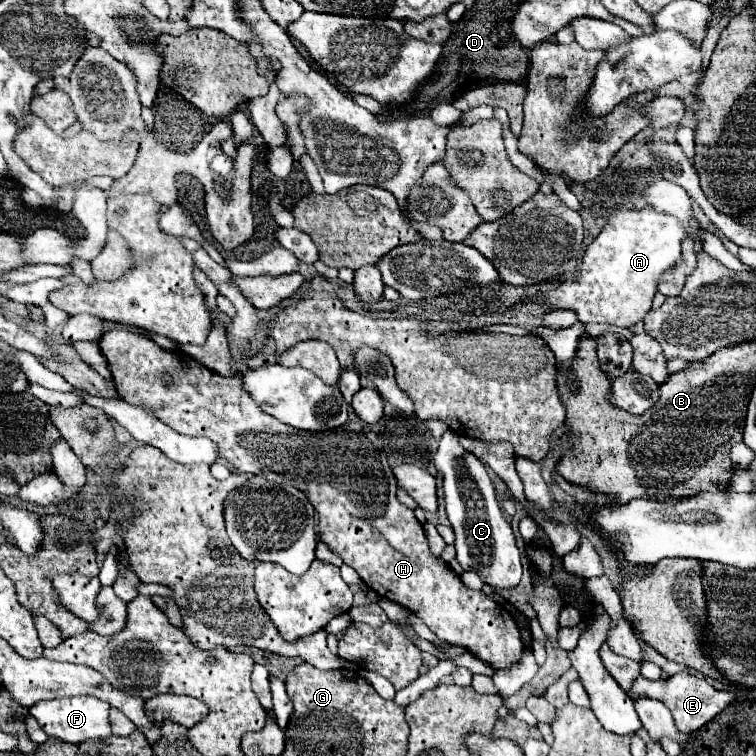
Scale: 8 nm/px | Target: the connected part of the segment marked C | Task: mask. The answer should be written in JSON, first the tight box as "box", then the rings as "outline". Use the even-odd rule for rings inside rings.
{"box":[434,430,522,588],"outline":[[[446,430],[440,440],[440,448],[434,456],[434,466],[444,478],[444,494],[446,494],[446,512],[456,532],[456,552],[458,562],[464,570],[476,572],[486,584],[492,588],[514,588],[522,578],[522,562],[520,550],[516,546],[514,532],[510,524],[504,520],[500,504],[496,500],[494,484],[486,474],[482,462],[466,452],[458,436],[452,430]]]}

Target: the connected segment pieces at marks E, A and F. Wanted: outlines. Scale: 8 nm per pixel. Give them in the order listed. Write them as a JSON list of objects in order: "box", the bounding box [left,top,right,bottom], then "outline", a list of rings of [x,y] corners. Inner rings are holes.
[{"box":[630,672,734,734],"outline":[[[678,672],[674,676],[668,678],[658,678],[658,680],[648,680],[648,678],[638,678],[630,690],[630,696],[650,696],[656,698],[660,702],[664,702],[668,706],[668,710],[672,712],[674,724],[678,726],[680,732],[690,734],[700,730],[704,724],[708,724],[716,714],[720,714],[730,702],[734,702],[734,692],[726,692],[726,690],[716,690],[714,686],[710,686],[706,680],[700,680],[696,676],[690,676],[688,672]]]},{"box":[544,206,696,328],"outline":[[[650,206],[640,212],[626,210],[612,216],[598,238],[584,252],[578,278],[566,280],[558,288],[544,294],[546,310],[568,308],[576,312],[582,324],[606,322],[628,328],[640,322],[652,308],[658,278],[668,266],[674,266],[680,254],[682,238],[686,238],[696,226],[696,220],[682,224],[674,216],[658,214]]]},{"box":[29,696,110,742],"outline":[[[78,696],[78,698],[64,698],[64,700],[40,701],[29,709],[29,714],[38,720],[38,724],[48,736],[60,738],[64,742],[84,742],[88,738],[108,738],[110,736],[108,710],[110,706],[98,698]]]}]

